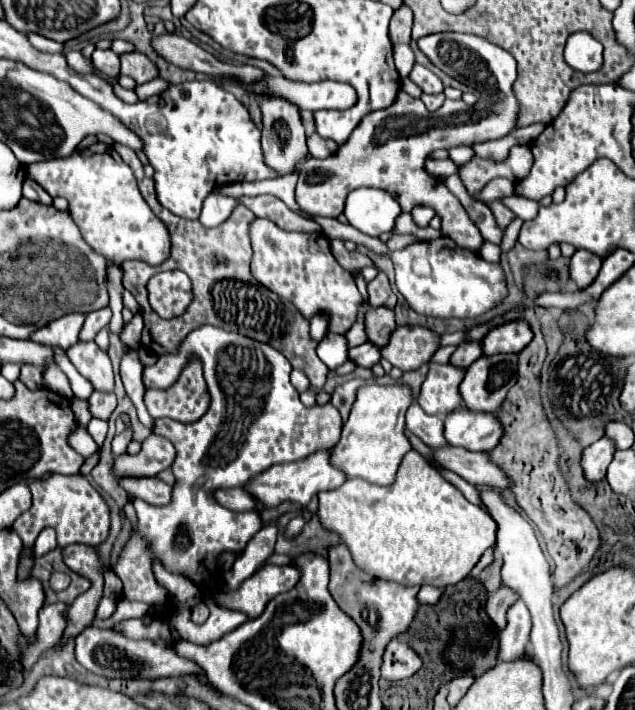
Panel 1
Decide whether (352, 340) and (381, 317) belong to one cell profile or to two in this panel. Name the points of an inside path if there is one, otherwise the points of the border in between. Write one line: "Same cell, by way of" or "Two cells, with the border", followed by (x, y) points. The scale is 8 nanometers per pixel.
Two cells, with the border (364, 314), (364, 326), (365, 333), (367, 334), (367, 342)

